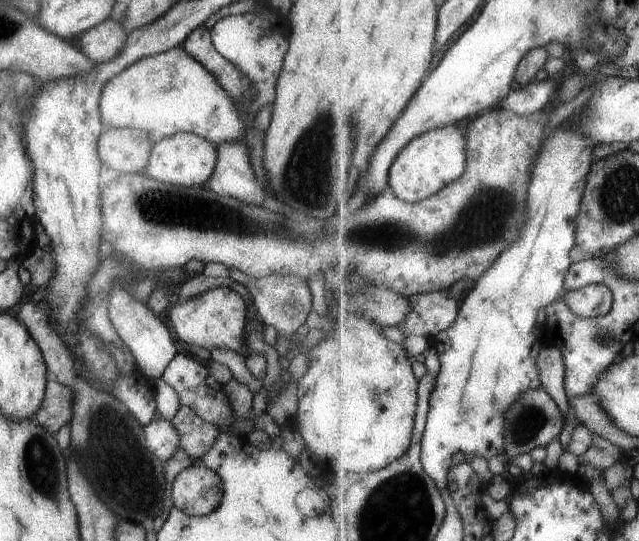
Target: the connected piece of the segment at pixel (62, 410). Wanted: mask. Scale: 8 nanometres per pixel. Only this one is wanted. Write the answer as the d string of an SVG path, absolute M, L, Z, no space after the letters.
M50 376L46 383L45 399L35 415L35 423L55 435L71 419L72 391Z

